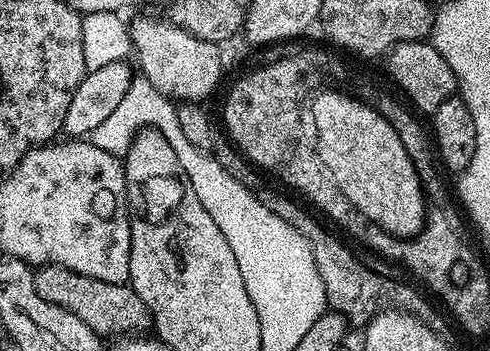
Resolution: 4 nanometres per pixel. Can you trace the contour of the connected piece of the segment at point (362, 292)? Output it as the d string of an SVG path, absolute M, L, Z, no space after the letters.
M278 193L261 194L262 202L271 209L284 223L296 227L300 235L304 235L310 240L312 255L316 259L316 267L320 271L320 279L324 283L326 292L326 304L333 312L342 313L351 326L365 327L380 309L403 309L405 313L415 315L425 314L426 301L410 285L405 285L402 281L393 281L390 277L385 277L382 273L377 273L374 269L369 269L362 261L354 258L354 253L338 237L333 237L309 208L301 209L295 198L281 197Z

